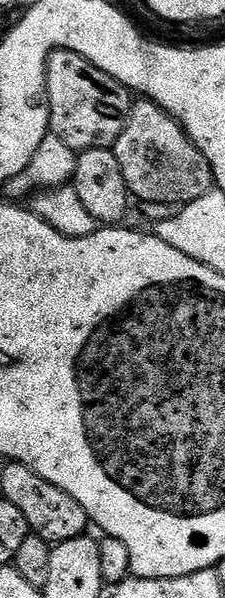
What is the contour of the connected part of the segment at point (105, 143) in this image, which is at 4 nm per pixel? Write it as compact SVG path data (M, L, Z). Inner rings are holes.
M55 49L46 64L46 94L50 104L50 128L70 142L75 151L109 149L130 118L132 94L112 75L100 71L76 51Z

